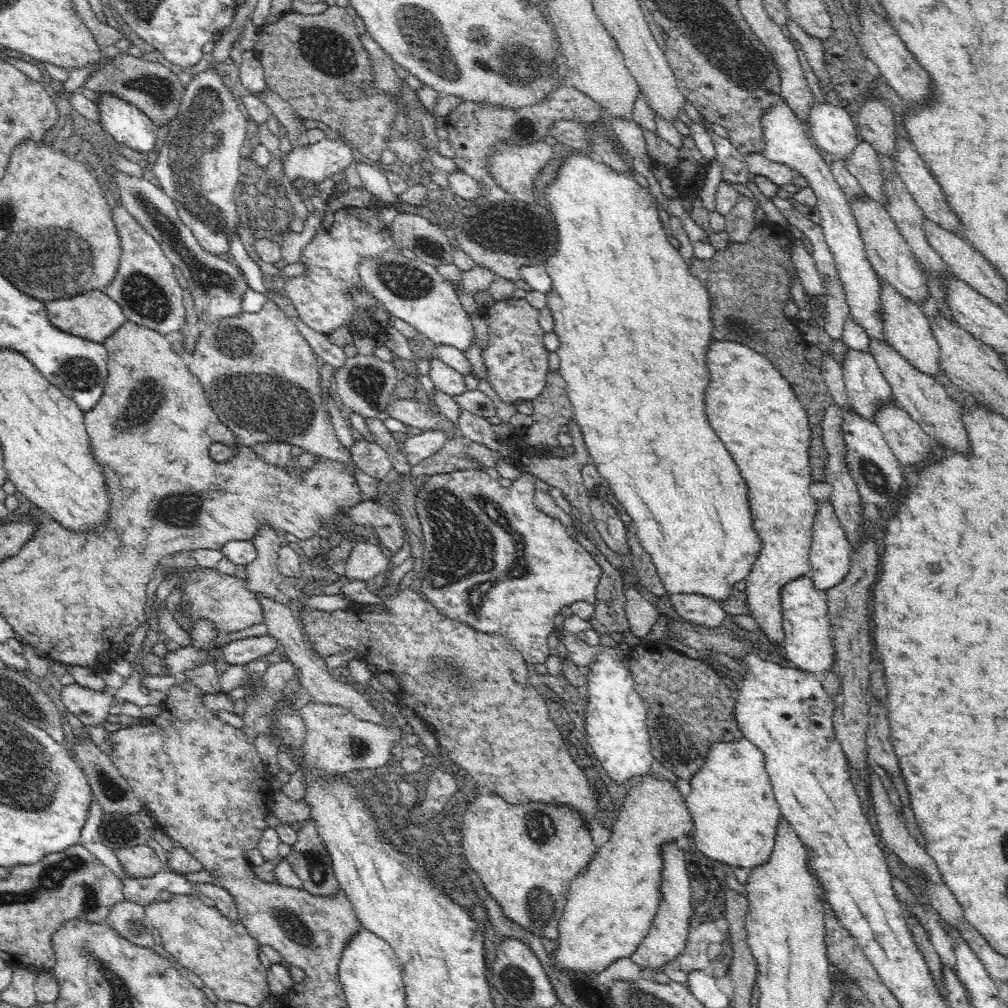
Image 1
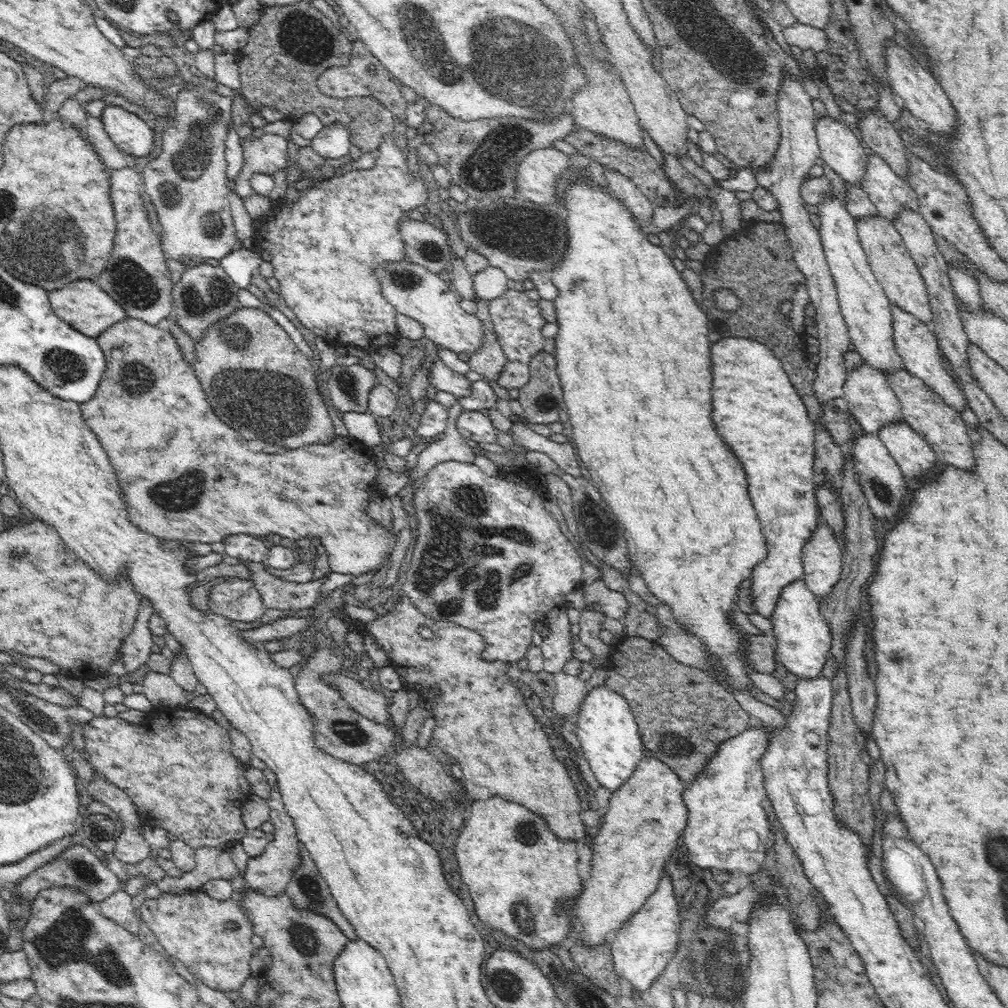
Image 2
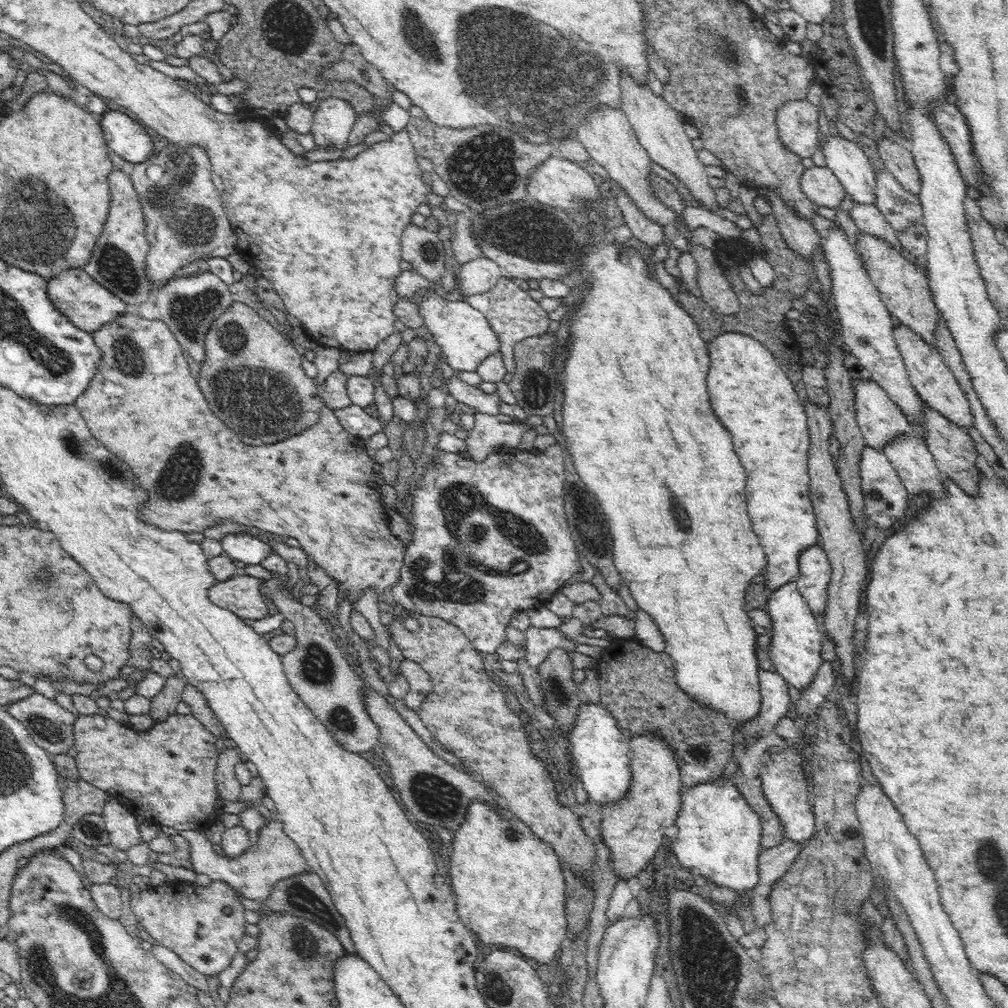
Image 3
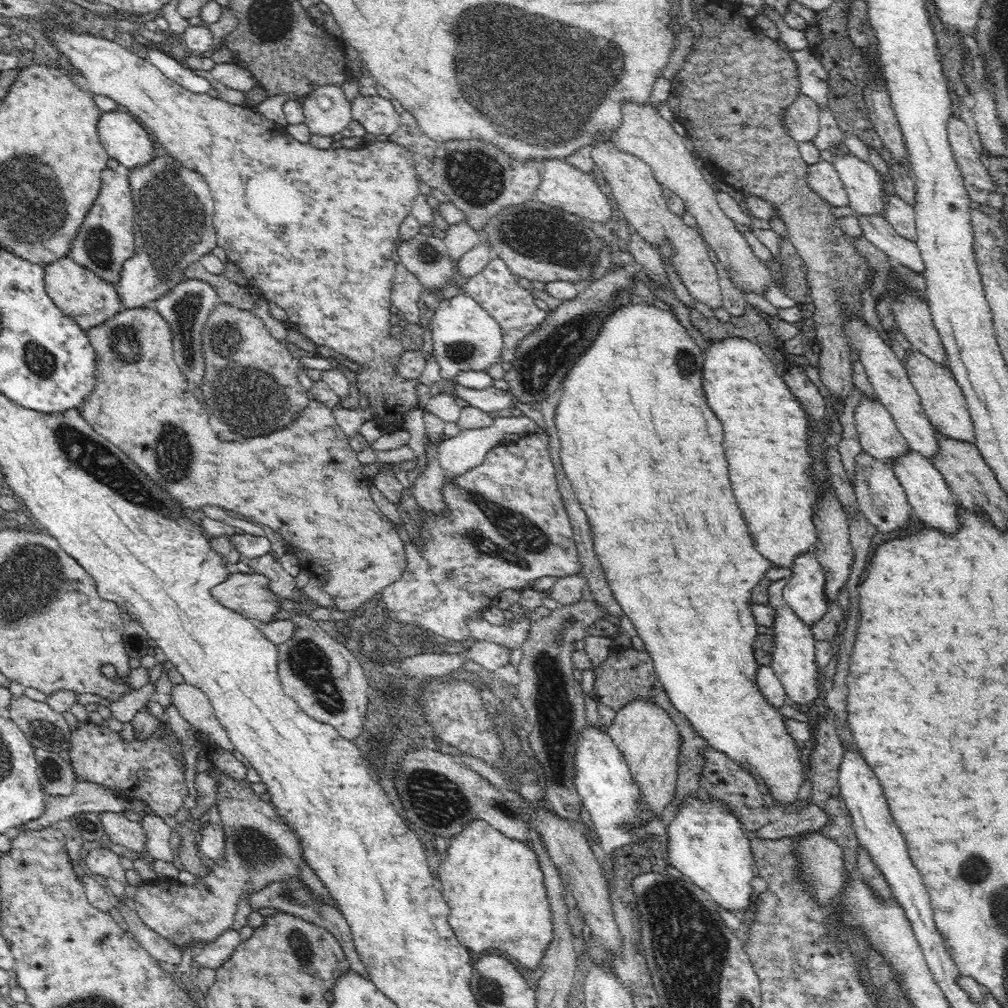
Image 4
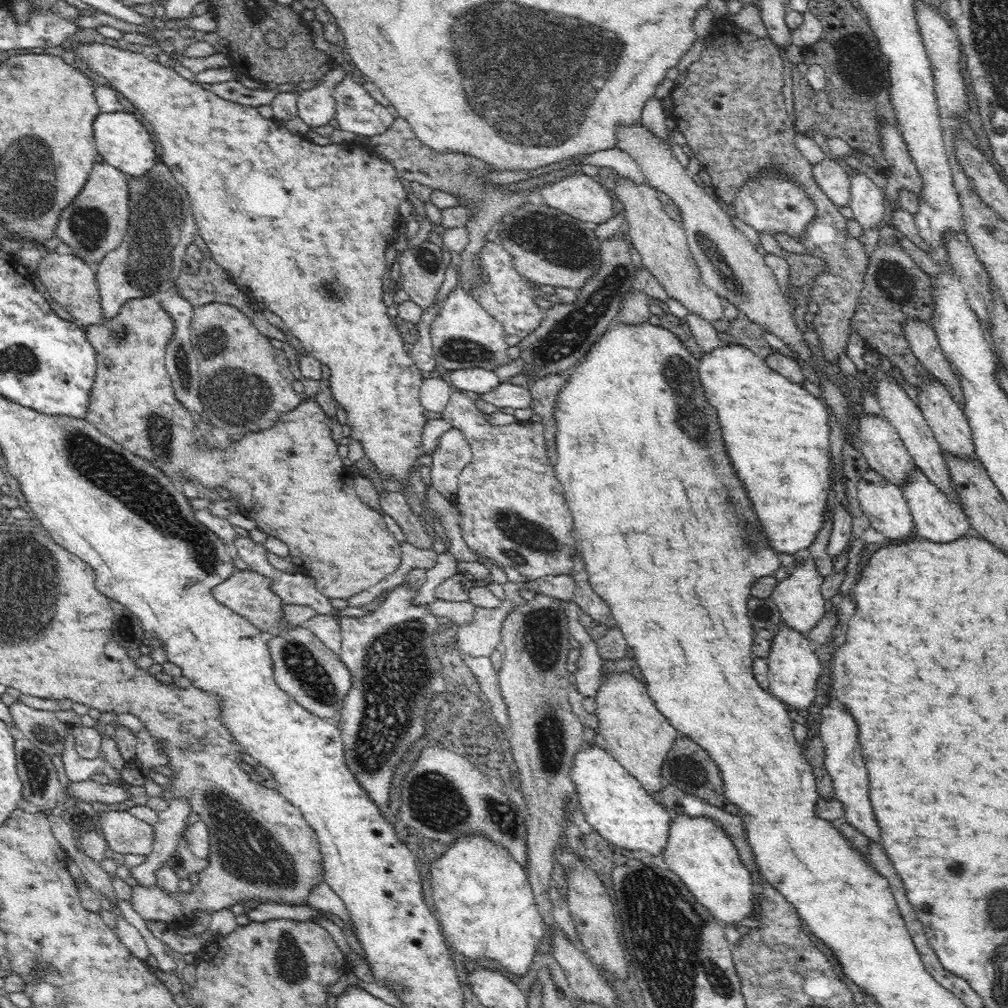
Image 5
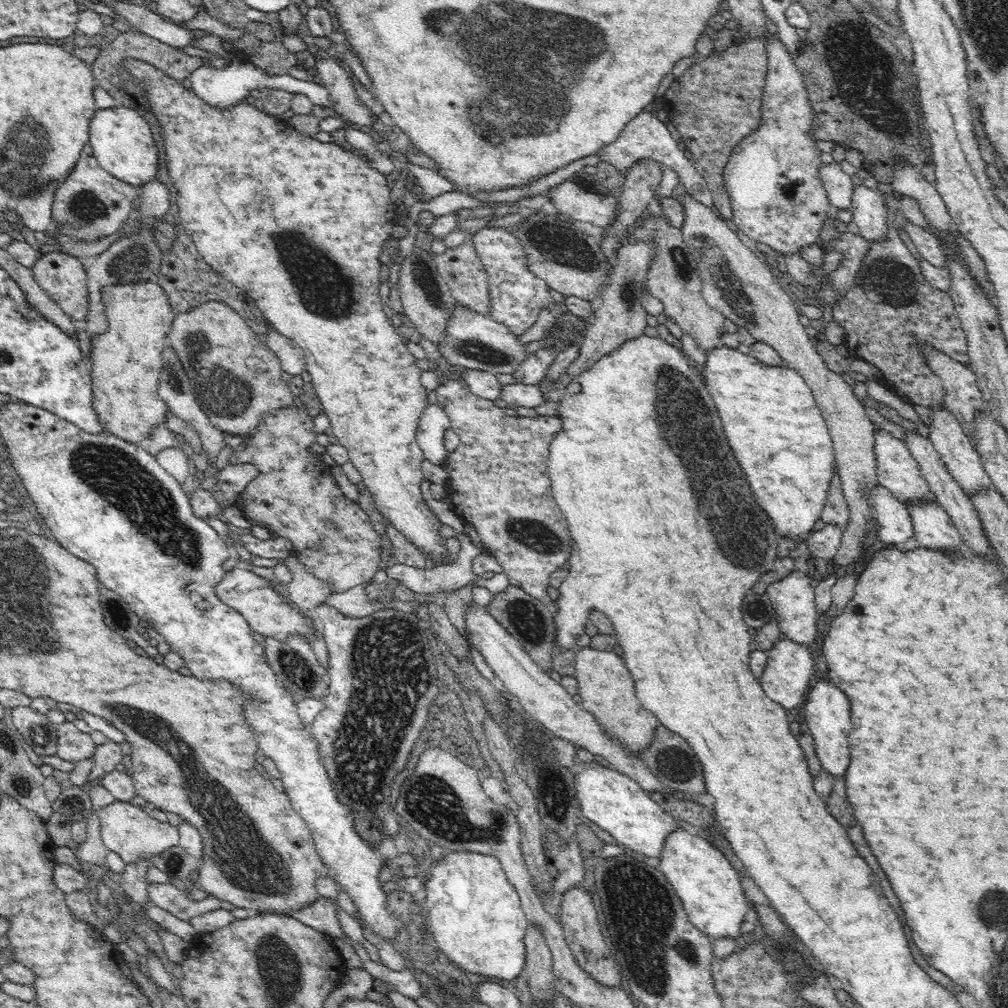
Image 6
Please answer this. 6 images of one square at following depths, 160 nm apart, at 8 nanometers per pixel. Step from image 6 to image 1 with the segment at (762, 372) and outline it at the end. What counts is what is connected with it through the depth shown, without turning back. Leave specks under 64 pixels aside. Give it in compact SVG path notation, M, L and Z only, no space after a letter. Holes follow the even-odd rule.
M714 342L710 346L710 354L706 356L710 386L706 390L706 414L710 414L710 426L714 426L716 434L722 438L732 458L736 460L742 476L748 484L750 512L754 514L754 526L758 526L761 538L761 550L750 574L745 578L746 604L751 617L758 628L766 635L766 639L777 652L778 643L785 638L783 632L783 612L780 609L780 590L794 578L804 576L810 570L809 553L812 548L813 524L816 518L816 500L810 496L810 474L794 474L808 464L808 448L810 448L810 428L808 416L794 396L790 384L782 378L782 374L758 352L738 344L738 342Z

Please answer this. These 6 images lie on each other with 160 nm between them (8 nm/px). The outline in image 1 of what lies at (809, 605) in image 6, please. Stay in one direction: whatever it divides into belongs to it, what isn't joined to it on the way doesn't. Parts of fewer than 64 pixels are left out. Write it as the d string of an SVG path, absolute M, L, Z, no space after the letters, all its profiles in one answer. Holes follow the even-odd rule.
M831 501L818 503L818 514L813 524L812 548L809 553L809 561L814 570L812 581L815 588L823 591L840 584L849 573L853 552Z

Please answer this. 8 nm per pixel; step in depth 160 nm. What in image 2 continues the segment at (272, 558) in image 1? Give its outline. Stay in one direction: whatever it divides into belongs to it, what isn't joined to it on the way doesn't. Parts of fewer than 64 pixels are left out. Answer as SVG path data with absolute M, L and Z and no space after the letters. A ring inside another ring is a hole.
M260 562L246 563L266 609L304 610L315 606L316 597L324 582L314 579L306 583L293 584L268 571L268 566Z

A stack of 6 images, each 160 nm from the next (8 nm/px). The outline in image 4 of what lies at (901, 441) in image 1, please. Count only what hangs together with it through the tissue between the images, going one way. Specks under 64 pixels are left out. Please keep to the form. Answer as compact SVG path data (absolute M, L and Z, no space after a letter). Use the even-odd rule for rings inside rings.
M908 448L906 458L902 458L902 462L898 462L898 466L891 467L905 490L907 501L916 508L912 512L916 512L922 522L932 524L932 528L938 528L946 534L956 532L956 528L958 528L958 518L956 518L958 501L947 485L944 476L933 465L932 459Z

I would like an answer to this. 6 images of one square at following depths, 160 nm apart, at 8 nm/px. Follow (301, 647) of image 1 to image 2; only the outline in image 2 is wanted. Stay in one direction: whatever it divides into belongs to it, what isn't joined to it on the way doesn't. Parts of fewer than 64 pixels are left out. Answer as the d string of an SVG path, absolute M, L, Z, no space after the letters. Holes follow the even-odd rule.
M342 673L322 674L321 680L334 687L358 714L378 724L390 725L391 714L382 693L366 690L360 680Z

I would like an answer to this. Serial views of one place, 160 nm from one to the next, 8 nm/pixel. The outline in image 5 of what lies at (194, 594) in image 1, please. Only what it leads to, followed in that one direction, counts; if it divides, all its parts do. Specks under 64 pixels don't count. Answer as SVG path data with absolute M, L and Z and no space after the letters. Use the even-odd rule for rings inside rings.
M236 570L234 574L230 575L230 578L213 586L212 593L221 605L241 614L248 621L253 622L260 630L270 628L270 634L278 636L286 631L286 621L282 617L283 600L276 596L276 593L271 589L271 583L271 579L257 572Z

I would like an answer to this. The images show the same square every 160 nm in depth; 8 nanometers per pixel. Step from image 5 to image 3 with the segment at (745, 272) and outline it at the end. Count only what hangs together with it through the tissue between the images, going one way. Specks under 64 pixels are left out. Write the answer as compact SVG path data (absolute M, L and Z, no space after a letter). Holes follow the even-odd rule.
M623 76L620 84L621 109L626 113L639 143L646 149L649 157L662 168L675 174L694 198L698 198L708 208L716 208L716 194L707 179L709 175L706 173L706 165L698 158L698 151L691 143L692 137L686 132L686 119L664 97L651 91L645 83Z

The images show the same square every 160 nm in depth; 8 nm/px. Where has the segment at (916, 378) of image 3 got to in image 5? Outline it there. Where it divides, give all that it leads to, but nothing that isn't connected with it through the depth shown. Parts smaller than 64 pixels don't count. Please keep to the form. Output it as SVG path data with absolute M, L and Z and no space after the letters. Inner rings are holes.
M930 373L930 378L926 378L922 388L918 390L918 407L922 410L927 424L932 429L932 433L939 444L939 448L946 453L958 457L976 457L974 443L971 436L971 428L958 403L956 403L949 390Z

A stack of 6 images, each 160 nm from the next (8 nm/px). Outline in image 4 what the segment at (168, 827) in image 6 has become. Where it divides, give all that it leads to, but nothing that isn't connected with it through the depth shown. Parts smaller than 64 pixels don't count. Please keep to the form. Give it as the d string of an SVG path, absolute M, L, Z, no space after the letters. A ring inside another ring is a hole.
M102 812L99 818L103 829L115 844L141 852L145 849L146 834L141 823L129 820L122 813Z

